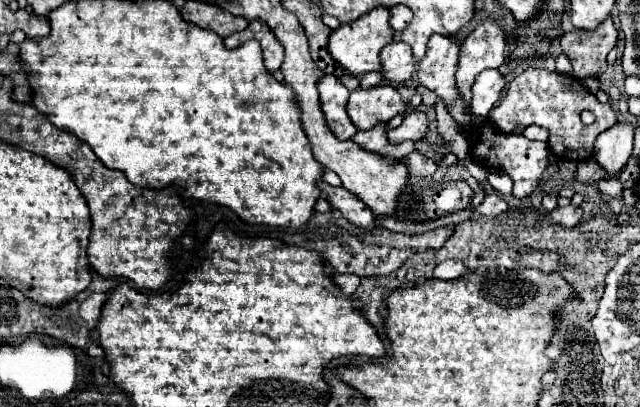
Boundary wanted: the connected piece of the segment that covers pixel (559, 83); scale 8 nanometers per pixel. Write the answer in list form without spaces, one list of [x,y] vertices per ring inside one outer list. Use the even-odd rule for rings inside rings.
[[[528,68],[520,76],[516,76],[510,86],[508,94],[502,98],[498,108],[490,112],[490,122],[500,132],[514,132],[518,128],[526,128],[530,124],[546,126],[550,132],[548,146],[558,158],[582,162],[590,158],[592,150],[592,136],[598,136],[600,132],[612,128],[618,120],[610,104],[600,104],[594,94],[588,94],[580,80],[572,76],[564,76],[558,72],[548,72],[542,68]],[[582,110],[590,110],[596,114],[596,122],[590,126],[584,126],[580,120]]]

